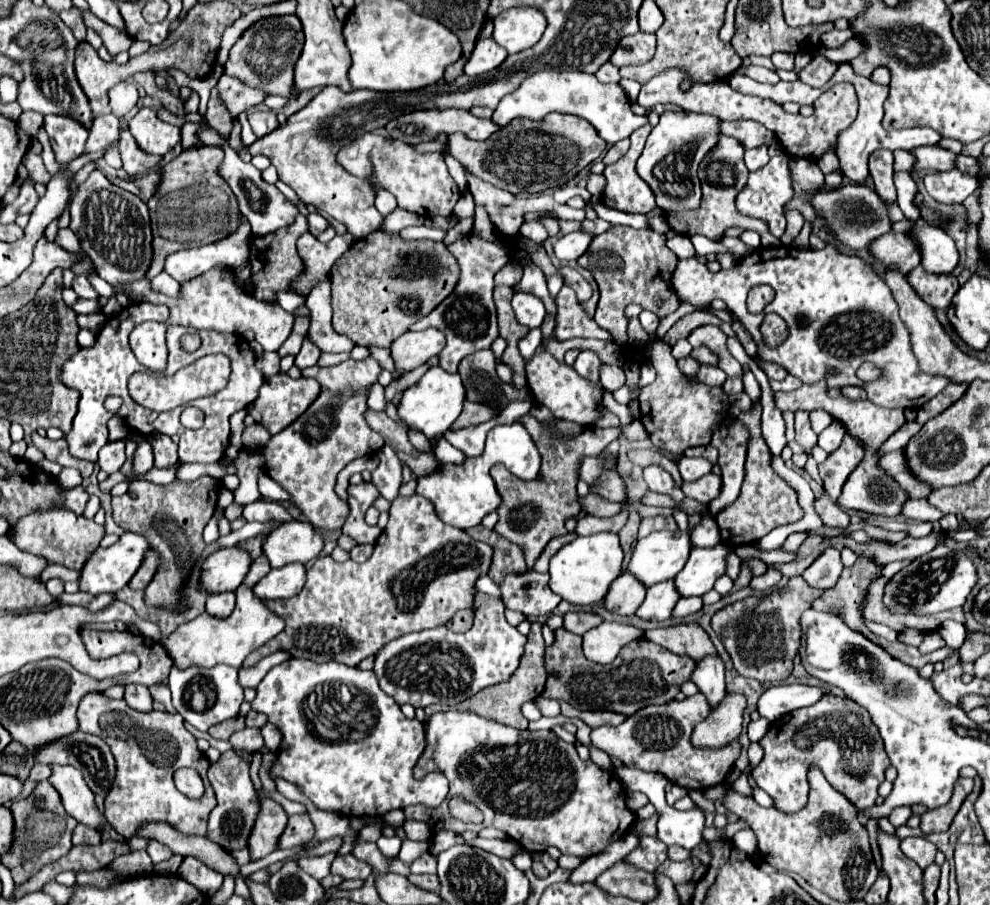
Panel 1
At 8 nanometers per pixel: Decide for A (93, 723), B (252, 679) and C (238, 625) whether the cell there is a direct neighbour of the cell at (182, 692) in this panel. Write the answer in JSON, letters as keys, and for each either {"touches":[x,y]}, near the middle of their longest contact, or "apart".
{"A":{"touches":[180,715]},"B":{"touches":[238,681]},"C":{"touches":[206,666]}}

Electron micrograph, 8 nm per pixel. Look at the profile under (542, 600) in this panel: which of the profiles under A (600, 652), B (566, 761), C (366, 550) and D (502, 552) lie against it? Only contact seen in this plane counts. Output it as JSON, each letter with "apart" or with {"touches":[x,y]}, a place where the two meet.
{"A":"apart","B":"apart","C":"apart","D":{"touches":[511,572]}}

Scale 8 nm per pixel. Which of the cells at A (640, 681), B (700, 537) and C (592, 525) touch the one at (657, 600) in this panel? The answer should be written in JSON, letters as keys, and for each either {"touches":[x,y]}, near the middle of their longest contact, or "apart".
{"A":"apart","B":"apart","C":"apart"}

